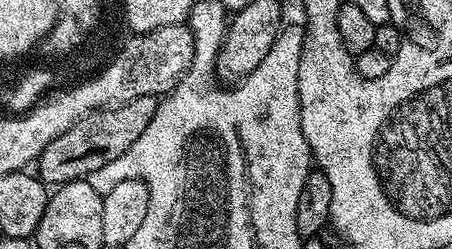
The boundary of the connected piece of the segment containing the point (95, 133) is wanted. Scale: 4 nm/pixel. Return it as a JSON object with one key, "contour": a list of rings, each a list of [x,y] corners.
{"contour":[[[138,96],[120,106],[110,106],[106,110],[96,110],[74,125],[66,128],[58,140],[50,140],[38,159],[38,177],[49,187],[63,186],[65,182],[87,179],[88,175],[98,172],[105,164],[118,160],[146,132],[146,124],[154,120],[158,105],[157,96]]]}

